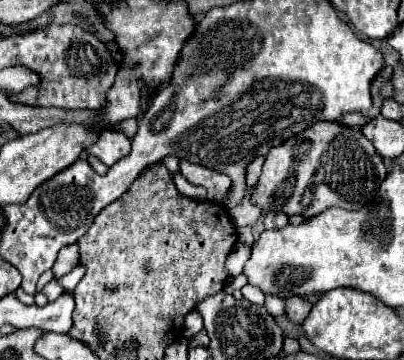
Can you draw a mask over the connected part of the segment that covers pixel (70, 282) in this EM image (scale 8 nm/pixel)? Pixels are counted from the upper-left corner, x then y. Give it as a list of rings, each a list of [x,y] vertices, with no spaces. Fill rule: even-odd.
[[[78,264],[78,266],[72,268],[66,276],[58,278],[58,284],[62,284],[62,286],[66,288],[66,292],[72,292],[72,290],[76,288],[76,284],[82,280],[82,276],[84,276],[84,268]]]

